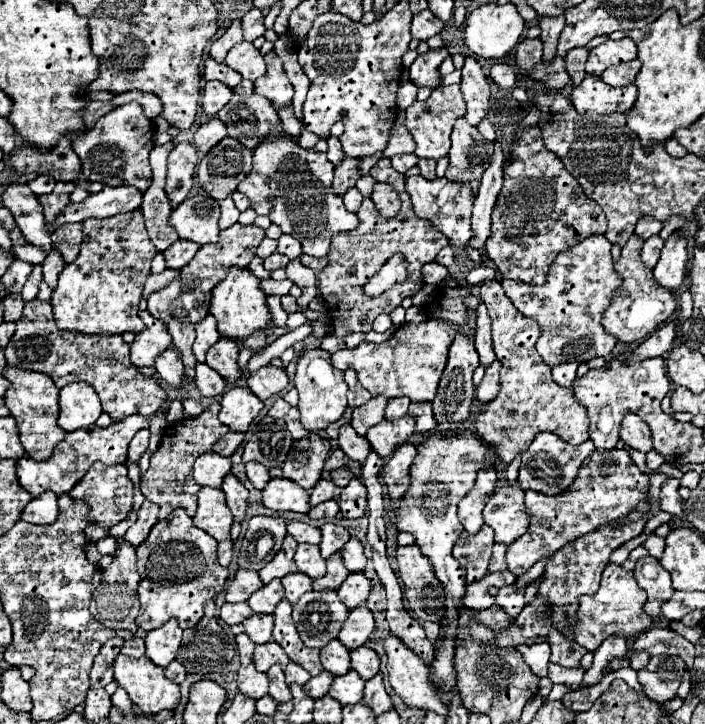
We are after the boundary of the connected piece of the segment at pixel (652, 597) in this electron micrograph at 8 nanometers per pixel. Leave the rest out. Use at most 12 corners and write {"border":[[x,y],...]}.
{"border":[[646,556],[634,568],[644,604],[660,618],[662,604],[674,594],[670,574],[656,558]]}

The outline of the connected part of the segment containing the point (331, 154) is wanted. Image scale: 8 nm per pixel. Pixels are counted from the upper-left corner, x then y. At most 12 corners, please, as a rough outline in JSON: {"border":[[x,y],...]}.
{"border":[[328,138],[328,160],[338,166],[344,158],[338,138]]}

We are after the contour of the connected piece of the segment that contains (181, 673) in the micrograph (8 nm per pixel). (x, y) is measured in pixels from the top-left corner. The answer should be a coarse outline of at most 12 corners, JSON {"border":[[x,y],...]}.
{"border":[[178,660],[166,666],[166,678],[182,684],[186,670]]}

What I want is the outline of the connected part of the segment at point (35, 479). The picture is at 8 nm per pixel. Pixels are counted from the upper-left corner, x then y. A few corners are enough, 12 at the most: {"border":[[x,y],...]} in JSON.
{"border":[[144,416],[66,434],[48,460],[22,456],[34,498],[70,492],[94,462],[124,464]]}

